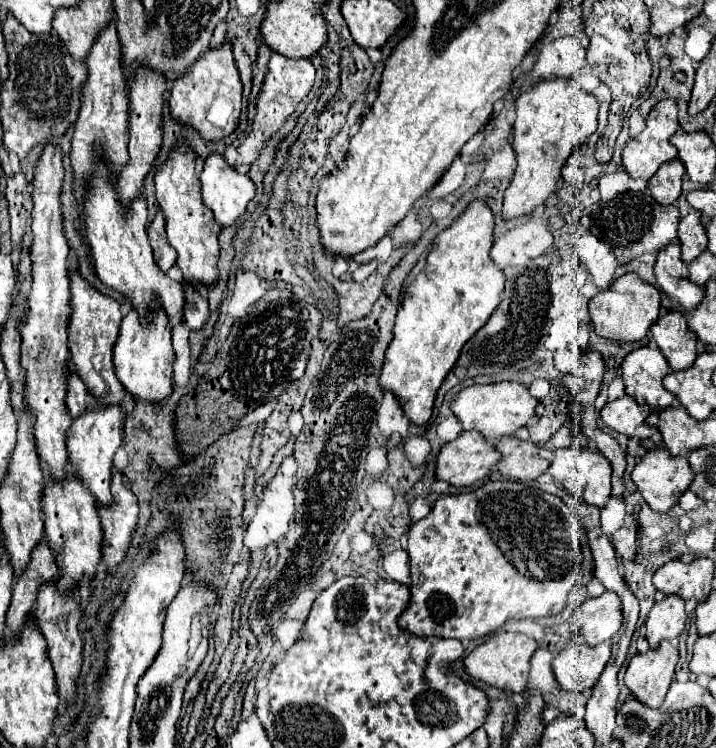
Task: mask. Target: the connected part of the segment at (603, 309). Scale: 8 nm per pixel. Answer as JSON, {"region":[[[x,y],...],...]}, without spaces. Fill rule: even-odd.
{"region":[[[634,272],[620,276],[610,284],[608,290],[596,294],[590,300],[590,318],[592,318],[594,332],[602,338],[616,340],[616,342],[642,340],[648,334],[650,326],[656,322],[658,310],[660,310],[660,292],[654,286],[642,282]]]}

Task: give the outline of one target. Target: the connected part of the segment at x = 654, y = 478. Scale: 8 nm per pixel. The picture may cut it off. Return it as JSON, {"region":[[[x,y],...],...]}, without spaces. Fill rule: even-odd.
{"region":[[[652,448],[638,460],[636,468],[632,470],[632,480],[652,510],[668,512],[688,490],[690,482],[694,480],[694,472],[684,456],[670,456],[666,448]]]}

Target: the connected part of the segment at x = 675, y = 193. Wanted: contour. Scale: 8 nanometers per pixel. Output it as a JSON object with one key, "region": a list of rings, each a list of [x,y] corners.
{"region":[[[674,158],[670,162],[666,162],[650,180],[648,180],[648,188],[652,192],[652,196],[658,200],[658,204],[666,206],[678,200],[680,192],[682,192],[682,176],[684,176],[684,164]]]}

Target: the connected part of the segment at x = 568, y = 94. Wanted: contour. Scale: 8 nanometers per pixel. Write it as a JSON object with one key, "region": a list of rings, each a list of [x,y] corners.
{"region":[[[574,78],[540,80],[518,96],[512,142],[518,154],[518,166],[504,194],[504,218],[532,214],[536,206],[544,204],[556,192],[562,166],[566,164],[570,154],[596,132],[596,114],[596,98],[584,92]]]}

